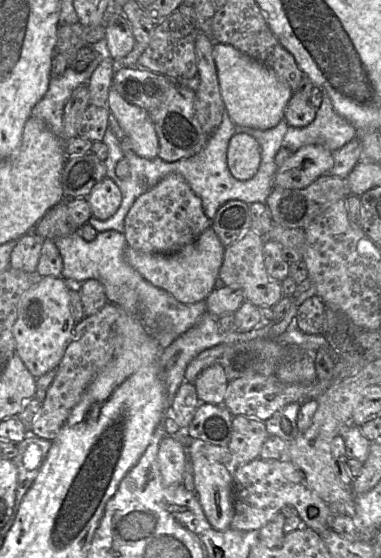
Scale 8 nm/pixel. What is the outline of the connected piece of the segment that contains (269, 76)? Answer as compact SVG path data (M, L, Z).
M213 43L213 57L225 109L236 126L266 130L284 119L285 108L294 91L279 79L274 70L229 44Z

